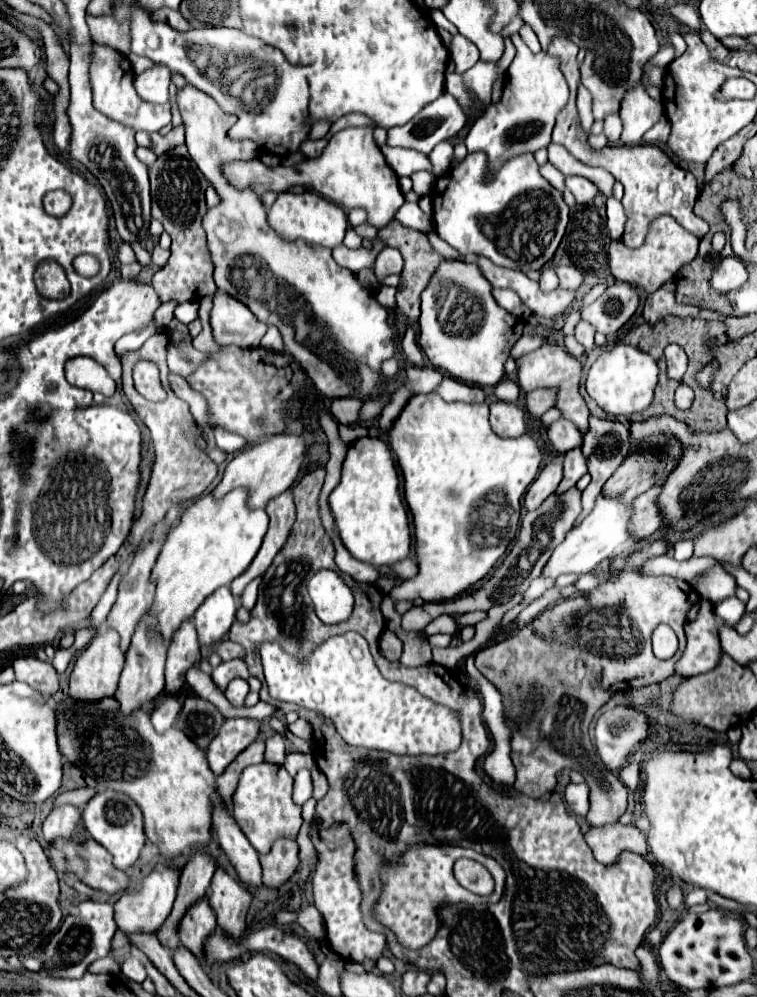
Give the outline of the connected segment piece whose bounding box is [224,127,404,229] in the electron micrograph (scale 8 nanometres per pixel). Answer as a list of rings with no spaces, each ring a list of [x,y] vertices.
[[[348,127],[336,133],[318,159],[306,159],[294,167],[262,167],[260,159],[252,159],[232,161],[224,167],[224,173],[232,185],[240,189],[252,187],[258,195],[264,195],[270,189],[288,191],[292,185],[304,185],[306,189],[312,189],[314,193],[326,197],[346,211],[364,209],[368,213],[366,223],[376,229],[382,229],[388,221],[392,221],[396,211],[404,203],[404,195],[398,187],[398,177],[388,167],[380,147],[372,139],[372,129],[368,127]]]

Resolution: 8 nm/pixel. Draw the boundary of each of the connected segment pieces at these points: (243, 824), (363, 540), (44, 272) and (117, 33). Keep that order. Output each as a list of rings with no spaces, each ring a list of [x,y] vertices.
[[[266,761],[252,765],[250,769],[244,769],[240,773],[236,793],[232,795],[232,811],[242,833],[260,855],[268,853],[276,839],[296,839],[298,835],[298,829],[302,825],[302,807],[296,805],[292,799],[292,783],[294,779],[288,775],[284,765],[274,765]]]
[[[360,437],[348,445],[342,479],[328,497],[336,529],[346,549],[358,561],[392,567],[410,553],[408,513],[398,489],[398,473],[388,443],[380,437]]]
[[[44,261],[34,275],[36,288],[40,295],[48,299],[63,299],[70,293],[70,283],[64,269],[54,261]]]
[[[86,15],[86,23],[90,27],[90,35],[96,43],[102,45],[110,45],[112,49],[118,49],[120,53],[128,53],[128,43],[124,43],[124,39],[128,39],[128,27],[120,27],[110,15],[102,15],[102,17],[92,17]]]

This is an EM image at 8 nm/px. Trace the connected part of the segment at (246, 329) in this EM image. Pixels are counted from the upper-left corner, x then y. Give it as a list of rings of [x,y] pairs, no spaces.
[[[222,291],[214,295],[210,325],[214,341],[218,345],[238,345],[238,347],[258,347],[262,335],[268,329],[252,315],[252,311],[244,303],[236,301],[234,297],[228,297],[228,293]]]

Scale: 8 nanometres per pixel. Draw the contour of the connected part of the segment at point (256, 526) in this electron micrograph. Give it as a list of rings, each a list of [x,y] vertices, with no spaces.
[[[242,487],[224,497],[202,495],[186,507],[180,523],[168,533],[152,571],[152,579],[156,581],[154,611],[160,633],[166,639],[172,637],[182,621],[194,615],[208,595],[222,585],[230,585],[256,557],[268,529],[268,515],[264,509],[250,509],[246,505],[247,496],[247,489]]]

